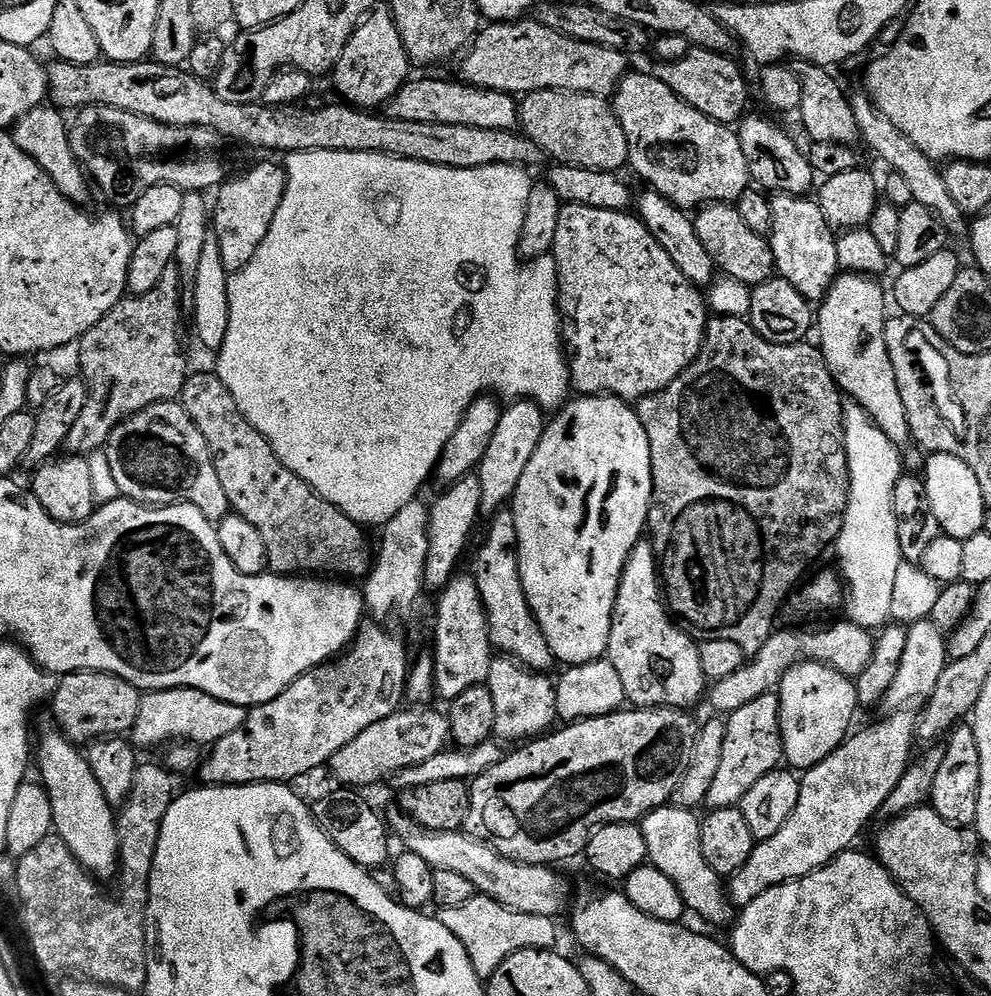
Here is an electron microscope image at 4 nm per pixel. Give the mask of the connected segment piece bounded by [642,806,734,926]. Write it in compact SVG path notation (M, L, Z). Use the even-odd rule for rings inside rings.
M665 806L656 808L649 816L644 817L642 827L646 838L648 863L652 864L678 890L684 899L684 907L689 913L701 916L712 924L731 925L734 920L734 905L728 895L725 881L706 862L706 854L702 854L701 817L691 808Z

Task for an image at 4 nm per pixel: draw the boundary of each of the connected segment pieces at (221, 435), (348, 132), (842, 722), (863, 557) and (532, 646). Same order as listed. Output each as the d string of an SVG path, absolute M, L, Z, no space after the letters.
M193 371L178 403L184 407L186 414L190 414L194 426L202 430L206 446L210 446L214 470L218 470L218 482L222 482L222 490L226 490L231 511L246 518L246 522L262 534L262 542L266 542L268 566L275 575L300 578L307 574L312 578L335 578L340 582L360 582L367 577L374 563L374 548L368 545L368 536L364 533L367 531L338 510L338 506L321 498L305 480L294 474L294 470L280 461L278 454L274 454L271 442L245 418L242 410L238 410L234 394L226 390L215 371Z
M151 58L129 64L111 62L71 64L57 59L53 59L51 63L52 65L49 63L46 68L48 96L51 103L61 110L69 110L68 108L83 110L93 106L117 108L175 128L210 128L213 132L219 133L222 138L238 140L249 144L252 148L265 148L268 152L281 152L281 154L313 152L314 150L369 152L462 170L474 170L495 164L532 170L535 164L545 163L546 160L544 151L520 130L481 130L478 126L442 126L438 122L402 122L390 118L387 114L373 114L371 111L353 108L343 102L335 102L334 105L330 104L320 109L314 108L311 111L304 108L306 106L276 107L263 102L258 104L225 102L222 98L218 98L216 89L211 83L199 80L183 67L171 68L165 64L158 64Z
M796 664L778 689L780 697L780 733L784 743L784 760L793 769L807 770L822 762L844 743L848 727L856 716L856 685L849 677L838 674L824 664Z
M855 402L844 406L844 437L848 455L850 490L846 518L834 553L840 559L839 571L846 585L847 619L869 630L879 630L889 623L894 581L904 555L898 546L898 518L894 514L894 486L902 475L901 449Z
M519 567L480 568L475 569L474 575L478 590L482 594L493 649L497 653L511 656L533 672L551 673L552 664L557 663L556 655L550 650L550 642L546 642L546 634L542 634L542 626L538 626L536 615L526 598Z

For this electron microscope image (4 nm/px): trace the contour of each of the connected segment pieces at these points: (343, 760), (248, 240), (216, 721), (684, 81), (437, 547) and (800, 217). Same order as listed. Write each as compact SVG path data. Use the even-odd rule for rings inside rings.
M401 710L390 718L382 718L382 722L374 722L367 730L362 730L350 746L342 746L338 754L330 761L332 776L337 785L347 786L352 790L365 790L371 784L391 781L402 770L410 766L418 766L418 762L426 762L426 758L434 758L434 754L445 751L450 744L448 717L443 711Z
M256 164L249 172L231 180L219 189L220 197L214 200L214 234L218 238L218 250L222 250L222 266L226 266L229 274L241 272L250 266L250 260L254 254L258 254L258 246L266 242L266 234L270 234L270 222L274 222L274 214L278 214L278 206L282 206L282 198L286 194L288 174L281 165L279 168L276 164Z
M171 688L161 692L144 692L140 697L138 718L132 727L130 739L133 745L140 750L156 748L159 744L168 746L173 742L189 742L197 746L211 746L222 738L226 738L226 734L234 734L234 730L241 728L246 722L248 714L249 709L247 708L230 702L222 702L218 698L208 696L202 690L194 690L193 688Z
M693 48L686 58L679 62L660 64L654 75L666 82L682 102L694 106L706 118L719 124L729 126L745 119L744 111L748 108L748 84L744 81L744 72L732 61L731 55L722 52L711 52L705 48ZM737 120L737 122L735 121Z
M479 475L464 476L458 482L447 485L436 501L431 501L428 519L430 550L426 558L424 582L429 589L442 590L457 575L460 559L472 540L476 523L482 520L482 482Z
M776 194L771 197L774 226L770 243L776 259L779 279L790 282L790 286L794 286L794 290L798 290L798 294L805 296L809 302L820 302L832 289L832 283L836 281L836 277L841 271L836 249L837 237L834 235L833 228L826 222L819 203L815 199L804 199L808 198L800 194Z

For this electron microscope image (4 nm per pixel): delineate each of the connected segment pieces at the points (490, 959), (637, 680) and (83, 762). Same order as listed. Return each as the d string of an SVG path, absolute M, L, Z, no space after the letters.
M477 894L466 902L466 906L454 906L453 908L439 909L438 918L458 942L466 950L474 970L482 978L490 977L506 958L518 954L527 948L552 950L556 945L556 923L551 916L539 916L538 914L518 914L518 910L510 910L498 902L494 902L489 896Z
M641 542L634 546L624 567L624 577L618 586L616 609L612 615L612 629L606 658L618 670L622 678L624 694L629 705L641 708L679 708L692 710L706 696L706 681L702 674L702 662L697 641L683 627L674 623L666 597L662 591L660 565L656 563L656 552L651 543Z
M51 730L40 740L40 753L34 760L40 763L40 776L54 810L52 823L55 835L74 854L74 858L93 877L115 877L120 862L120 832L116 829L114 805L106 802L94 770L90 770L88 757L63 732Z

